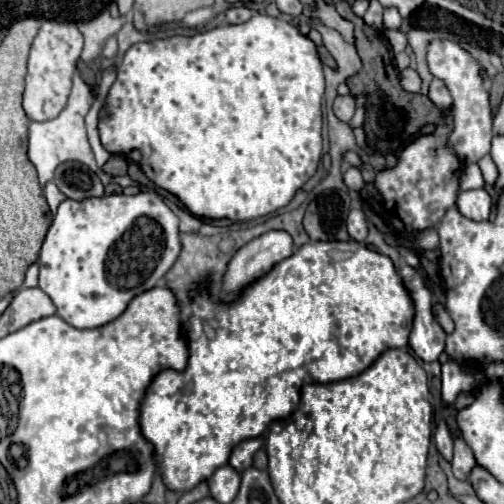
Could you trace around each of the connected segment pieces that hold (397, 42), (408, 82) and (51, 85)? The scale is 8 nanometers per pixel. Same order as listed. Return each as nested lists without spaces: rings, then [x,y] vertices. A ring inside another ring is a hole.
[[[386,30],[385,37],[387,37],[389,45],[391,45],[391,49],[393,49],[393,53],[400,53],[404,51],[407,47],[407,36],[405,33],[397,30]]]
[[[404,69],[402,71],[402,87],[410,93],[420,93],[420,87],[422,87],[422,79],[420,75],[414,71],[414,69]]]
[[[58,21],[42,23],[30,49],[26,89],[22,101],[26,117],[30,121],[54,119],[64,109],[72,89],[72,75],[76,71],[80,53],[82,53],[82,33],[74,23],[58,23]]]

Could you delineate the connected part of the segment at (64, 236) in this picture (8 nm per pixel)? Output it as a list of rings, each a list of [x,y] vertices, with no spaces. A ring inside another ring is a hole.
[[[146,191],[146,193],[138,193],[138,195],[104,195],[104,197],[94,197],[94,199],[82,199],[82,201],[74,201],[74,199],[64,199],[60,205],[58,205],[58,211],[54,215],[54,221],[48,229],[48,235],[42,243],[42,251],[40,251],[40,289],[52,299],[52,303],[56,305],[58,309],[58,315],[70,323],[72,327],[78,327],[78,329],[88,329],[88,327],[102,327],[110,321],[114,321],[118,315],[122,315],[122,311],[128,307],[128,303],[148,291],[148,289],[154,289],[156,285],[160,285],[162,277],[166,275],[166,271],[174,265],[174,261],[178,259],[178,253],[180,253],[180,237],[178,237],[178,217],[168,209],[168,205],[162,201],[162,197],[158,193],[152,193],[152,191]]]

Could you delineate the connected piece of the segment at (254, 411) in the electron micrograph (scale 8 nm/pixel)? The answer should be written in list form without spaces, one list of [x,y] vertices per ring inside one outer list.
[[[326,241],[326,243],[306,243],[300,249],[296,249],[290,257],[282,259],[280,263],[276,263],[266,275],[258,277],[256,281],[252,281],[246,289],[242,289],[240,297],[232,303],[224,303],[224,301],[216,301],[210,295],[210,281],[198,281],[196,289],[190,291],[192,297],[192,315],[188,317],[188,321],[182,323],[182,335],[186,337],[188,343],[188,365],[184,371],[174,371],[174,369],[162,369],[160,373],[156,373],[144,393],[144,399],[140,403],[140,433],[146,441],[152,443],[154,447],[154,463],[160,467],[160,475],[162,481],[166,485],[166,489],[174,491],[174,493],[186,493],[192,491],[198,483],[206,481],[212,477],[212,473],[228,463],[230,451],[244,439],[252,439],[252,437],[260,437],[268,425],[276,419],[286,419],[290,417],[290,411],[294,411],[294,407],[298,405],[300,399],[300,389],[306,381],[322,381],[322,383],[330,383],[330,381],[340,381],[340,379],[348,379],[354,375],[360,375],[366,367],[370,367],[370,363],[374,363],[374,359],[378,359],[378,355],[390,347],[406,347],[408,345],[408,335],[410,335],[410,323],[414,317],[414,303],[410,299],[410,293],[404,289],[400,275],[394,269],[394,263],[382,255],[376,253],[372,249],[366,249],[366,245],[356,243],[356,241]]]

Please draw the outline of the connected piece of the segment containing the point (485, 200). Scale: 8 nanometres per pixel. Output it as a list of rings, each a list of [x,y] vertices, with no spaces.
[[[484,189],[462,191],[456,199],[456,209],[472,221],[486,221],[490,215],[490,195]]]

